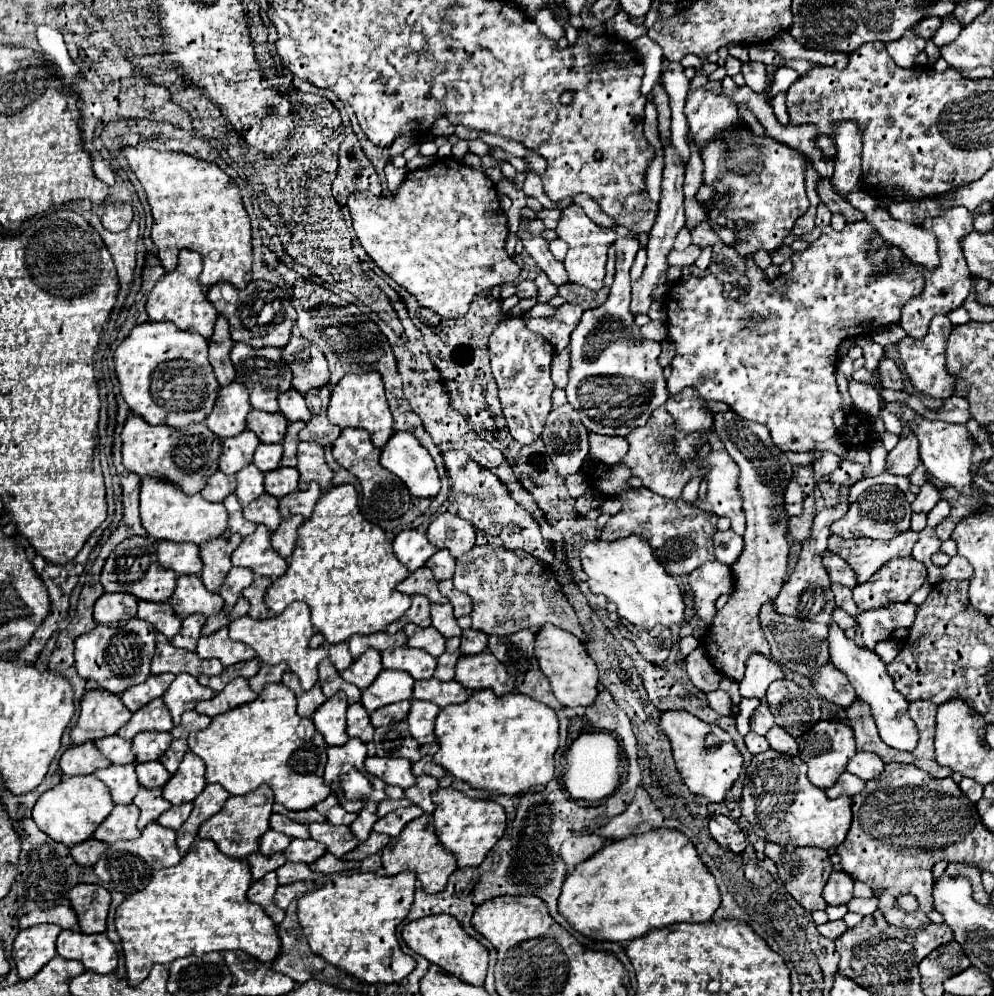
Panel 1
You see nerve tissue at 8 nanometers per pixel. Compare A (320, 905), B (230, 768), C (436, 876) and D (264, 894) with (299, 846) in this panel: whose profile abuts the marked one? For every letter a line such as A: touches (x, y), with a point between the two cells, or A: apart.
A: apart
B: apart
C: apart
D: apart

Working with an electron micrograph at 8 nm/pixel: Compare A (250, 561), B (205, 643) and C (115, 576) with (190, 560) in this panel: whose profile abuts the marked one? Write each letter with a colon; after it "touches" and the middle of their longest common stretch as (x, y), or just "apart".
A: apart
B: apart
C: touches (160, 563)

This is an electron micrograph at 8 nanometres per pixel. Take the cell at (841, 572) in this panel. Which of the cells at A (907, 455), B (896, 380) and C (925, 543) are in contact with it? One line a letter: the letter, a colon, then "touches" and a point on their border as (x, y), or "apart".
A: apart
B: apart
C: apart

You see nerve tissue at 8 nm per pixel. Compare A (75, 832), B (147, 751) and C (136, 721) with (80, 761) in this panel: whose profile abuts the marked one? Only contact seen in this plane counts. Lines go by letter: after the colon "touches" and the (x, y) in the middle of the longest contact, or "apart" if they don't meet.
A: touches (77, 775)
B: apart
C: apart

